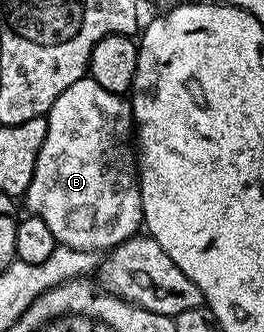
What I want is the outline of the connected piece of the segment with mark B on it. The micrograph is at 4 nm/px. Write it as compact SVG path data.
M88 76L76 80L76 84L72 84L72 88L68 88L64 92L60 92L60 96L56 100L56 104L52 104L49 114L45 115L48 124L48 132L44 136L44 144L40 148L40 156L36 156L36 172L32 172L32 184L28 184L24 195L24 203L33 217L44 220L44 224L48 224L55 243L63 246L70 246L74 250L85 250L93 252L93 250L102 250L101 252L109 252L114 247L126 242L129 238L135 237L143 229L142 220L142 189L138 186L138 164L136 161L136 146L132 141L132 135L135 133L134 116L132 107L123 95L113 94L104 88L100 88L100 84L96 84L96 80L92 80Z

